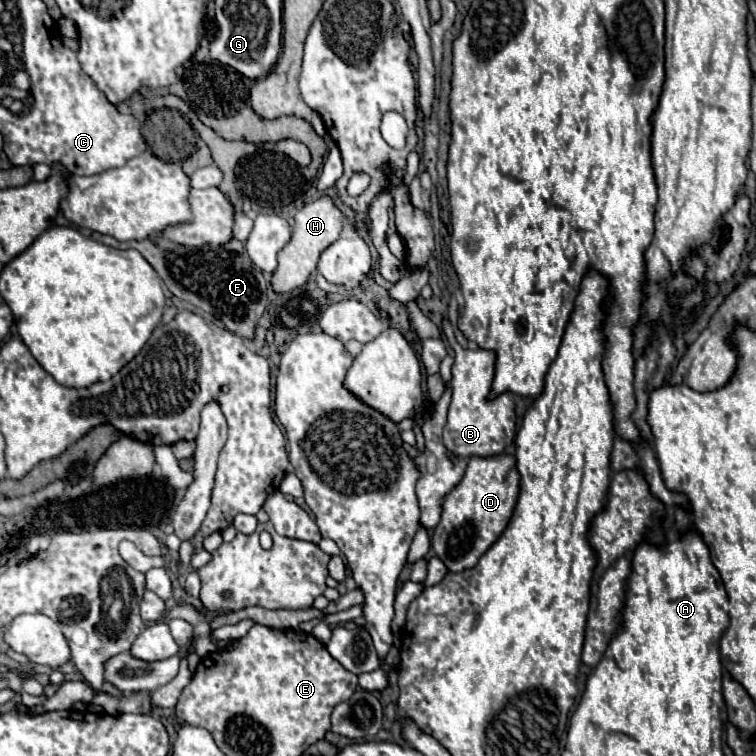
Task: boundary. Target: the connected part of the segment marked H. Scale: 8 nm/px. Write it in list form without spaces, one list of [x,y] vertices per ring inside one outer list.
[[[321,196],[319,200],[305,204],[295,214],[295,226],[293,226],[293,236],[289,244],[279,252],[279,268],[273,274],[273,290],[277,294],[283,294],[305,284],[311,272],[317,268],[321,252],[341,236],[341,232],[345,230],[345,224],[347,224],[345,214],[337,208],[337,204],[329,196]]]

